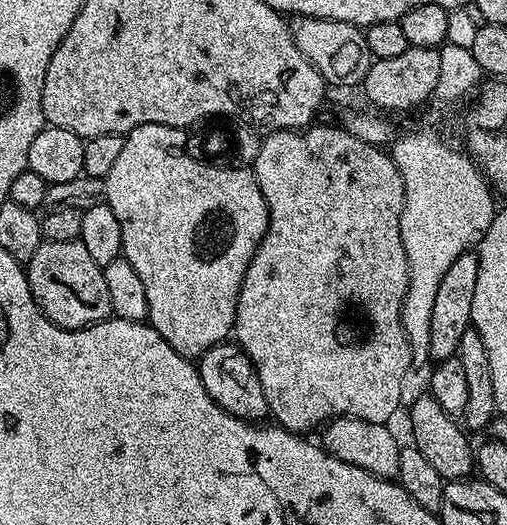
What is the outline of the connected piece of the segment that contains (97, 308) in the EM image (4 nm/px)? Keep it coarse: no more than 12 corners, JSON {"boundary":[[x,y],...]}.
{"boundary":[[78,239],[40,243],[25,270],[66,331],[111,315],[103,268]]}

